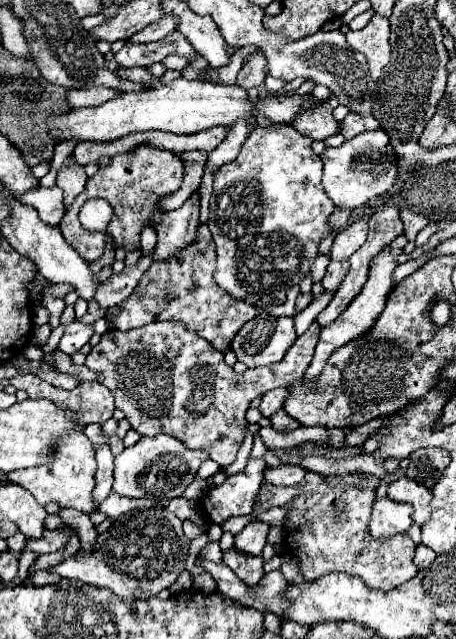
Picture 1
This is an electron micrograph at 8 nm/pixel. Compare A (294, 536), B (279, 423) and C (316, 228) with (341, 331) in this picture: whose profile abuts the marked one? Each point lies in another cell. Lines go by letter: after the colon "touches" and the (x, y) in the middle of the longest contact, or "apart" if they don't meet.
A: apart
B: apart
C: apart

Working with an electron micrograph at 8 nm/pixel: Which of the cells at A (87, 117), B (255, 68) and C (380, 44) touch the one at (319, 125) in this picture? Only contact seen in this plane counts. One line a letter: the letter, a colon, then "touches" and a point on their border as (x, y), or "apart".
A: touches (299, 110)
B: apart
C: apart

